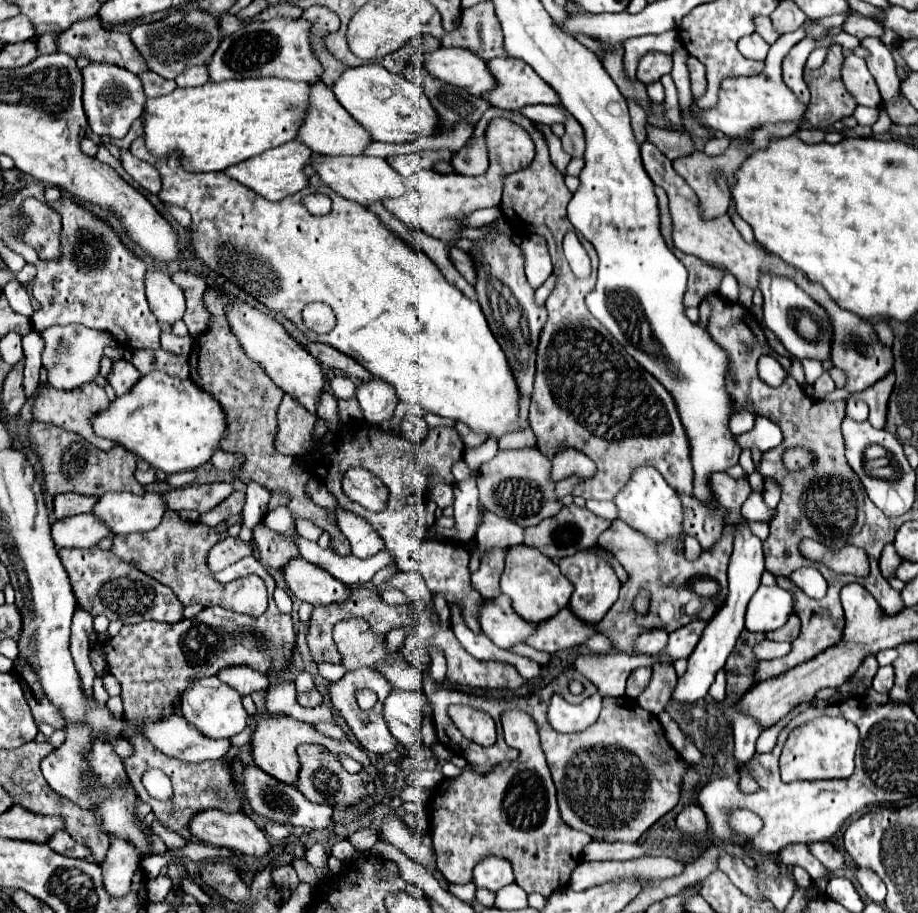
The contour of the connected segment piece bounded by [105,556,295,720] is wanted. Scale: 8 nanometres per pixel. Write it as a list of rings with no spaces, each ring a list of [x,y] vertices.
[[[241,558],[233,566],[214,574],[215,580],[228,583],[237,578],[257,574],[261,576],[268,591],[267,612],[259,618],[247,614],[237,614],[219,606],[205,608],[195,618],[187,618],[175,624],[165,622],[139,622],[133,626],[123,626],[115,638],[105,642],[105,660],[109,672],[121,684],[121,698],[125,706],[125,716],[131,720],[143,718],[163,718],[175,714],[175,698],[183,694],[189,682],[205,676],[213,676],[219,668],[231,664],[249,664],[263,674],[279,672],[291,658],[295,644],[295,630],[289,614],[281,614],[275,606],[273,592],[275,580],[263,568],[263,564],[253,558]]]

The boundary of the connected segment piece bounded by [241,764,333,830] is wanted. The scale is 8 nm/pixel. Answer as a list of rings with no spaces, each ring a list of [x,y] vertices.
[[[245,764],[243,766],[243,784],[241,784],[243,796],[249,802],[249,806],[253,808],[255,814],[279,822],[279,824],[293,824],[293,826],[303,826],[303,828],[327,828],[329,820],[333,816],[331,806],[325,804],[313,804],[309,802],[297,788],[287,786],[283,782],[279,782],[277,778],[271,778],[267,772],[259,770],[259,766],[255,764]]]

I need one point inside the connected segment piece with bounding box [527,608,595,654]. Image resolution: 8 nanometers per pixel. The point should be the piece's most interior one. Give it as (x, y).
(562, 631)

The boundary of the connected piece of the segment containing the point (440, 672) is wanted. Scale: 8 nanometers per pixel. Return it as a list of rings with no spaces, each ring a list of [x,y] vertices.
[[[427,650],[427,654],[431,656],[431,676],[435,678],[435,682],[443,682],[445,670],[447,670],[447,660],[443,658],[443,652],[441,650]]]

